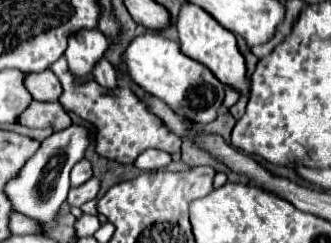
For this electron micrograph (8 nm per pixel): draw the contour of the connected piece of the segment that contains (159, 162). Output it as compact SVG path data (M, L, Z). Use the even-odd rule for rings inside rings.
M144 150L138 158L136 158L136 166L142 170L158 170L164 168L172 162L172 156L162 150Z

